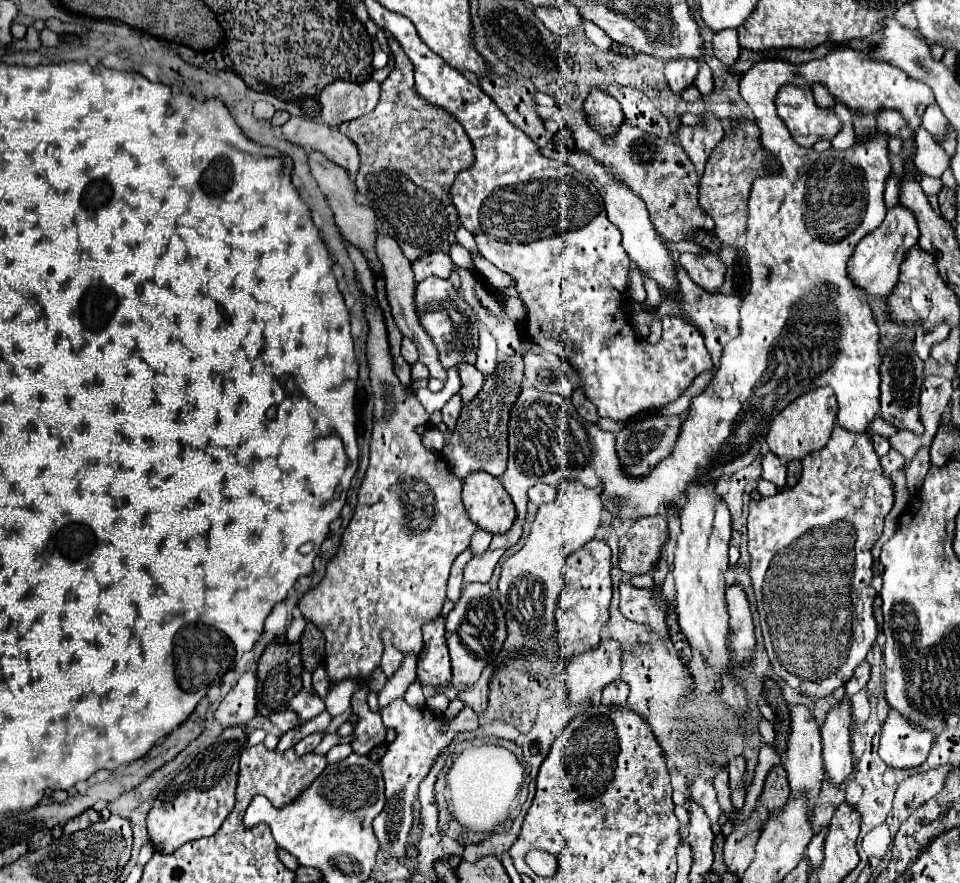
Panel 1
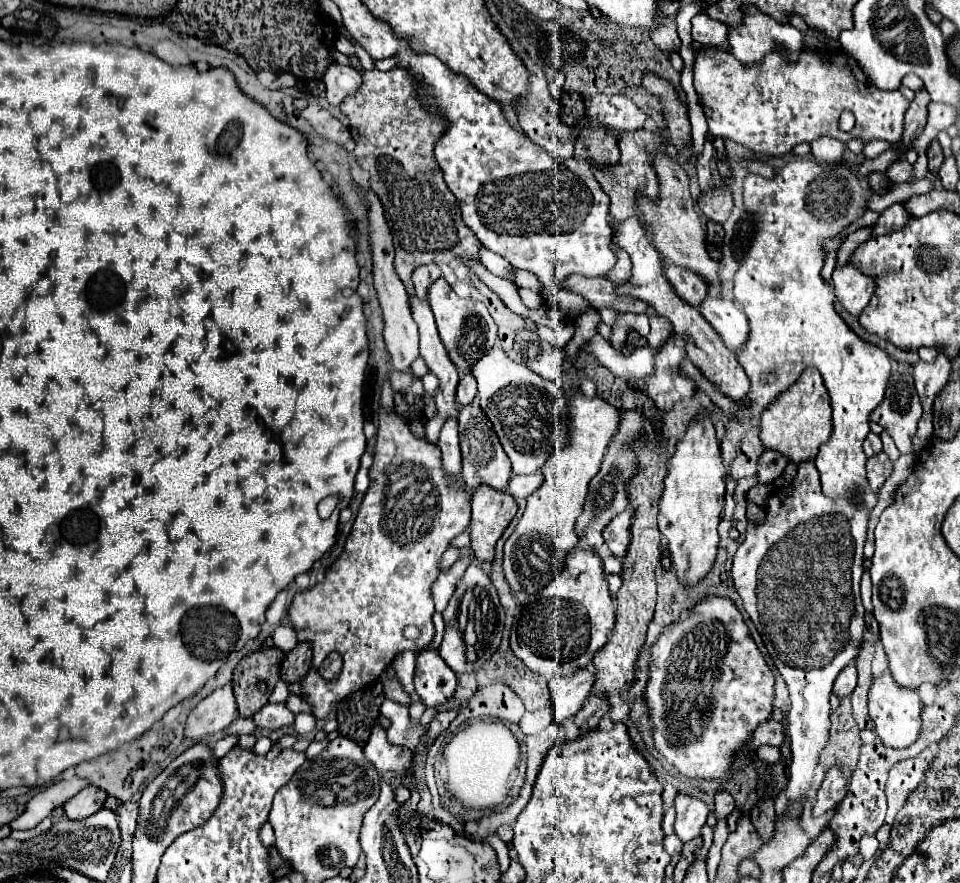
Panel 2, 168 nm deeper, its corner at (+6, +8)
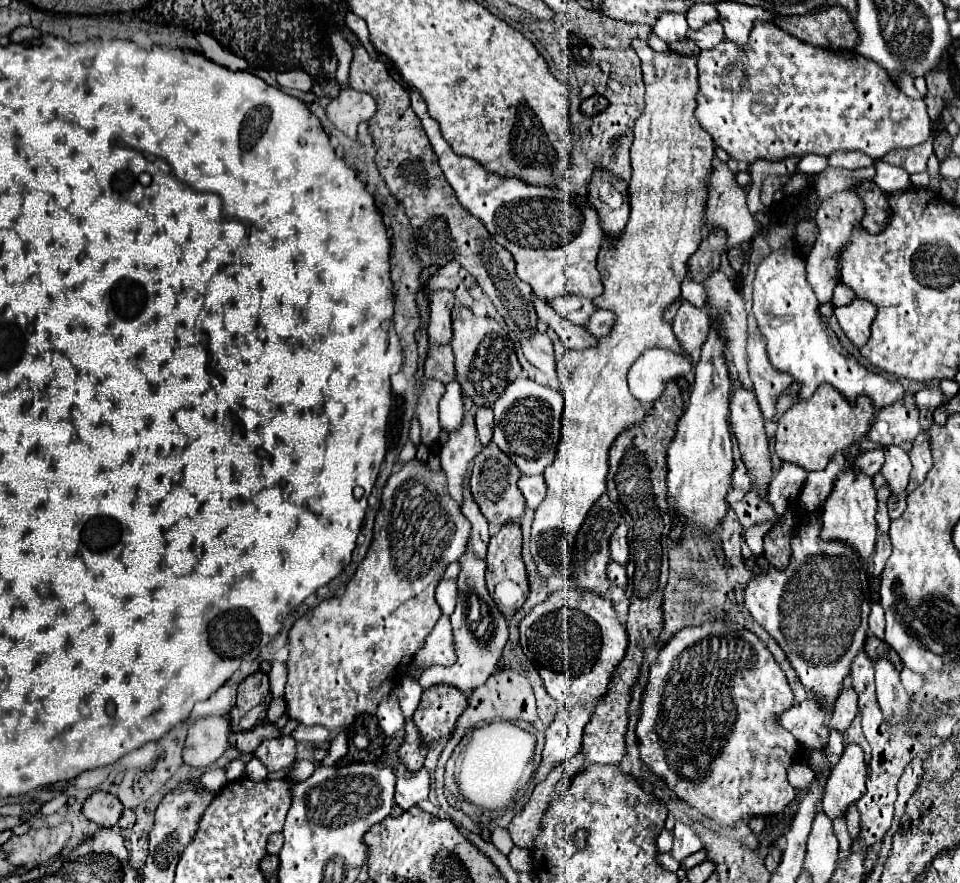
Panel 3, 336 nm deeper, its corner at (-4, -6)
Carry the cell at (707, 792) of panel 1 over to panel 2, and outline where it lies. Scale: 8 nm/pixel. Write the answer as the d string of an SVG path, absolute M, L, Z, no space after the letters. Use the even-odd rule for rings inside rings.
M677 794L675 798L675 834L683 840L689 842L701 834L701 826L707 822L709 806L693 796L687 794Z

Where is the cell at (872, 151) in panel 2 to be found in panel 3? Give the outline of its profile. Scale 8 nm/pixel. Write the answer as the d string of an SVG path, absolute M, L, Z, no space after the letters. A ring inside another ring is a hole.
M883 160L876 161L875 164L875 178L873 182L877 186L881 186L883 192L899 192L901 188L907 190L911 180L909 180L909 174L903 170L903 168L895 168L893 164L887 164Z

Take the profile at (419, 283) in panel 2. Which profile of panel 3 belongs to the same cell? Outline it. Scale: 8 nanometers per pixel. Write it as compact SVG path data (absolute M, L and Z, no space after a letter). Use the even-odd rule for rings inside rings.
M447 290L433 292L433 296L431 296L431 318L429 318L429 326L427 326L429 344L435 344L435 346L449 344L449 340L453 336L453 328L451 328L453 306L455 306L453 292L447 292Z

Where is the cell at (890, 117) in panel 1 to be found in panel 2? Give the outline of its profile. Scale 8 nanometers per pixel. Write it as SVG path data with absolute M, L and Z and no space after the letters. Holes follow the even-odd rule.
M705 46L695 58L693 74L693 84L703 102L703 112L707 116L709 134L719 138L733 138L755 152L771 156L787 154L793 150L793 146L801 142L813 142L819 136L833 136L843 142L851 138L863 138L865 142L881 138L891 144L897 144L901 140L903 118L909 106L907 98L899 90L885 92L875 88L861 72L861 68L855 64L855 60L847 58L847 54L841 50L831 56L829 52L817 54L803 50L797 62L787 62L781 54L767 54L767 58L761 64L741 66L731 52L723 48ZM843 110L851 110L855 116L855 128L851 132L843 132L839 128L839 116Z

